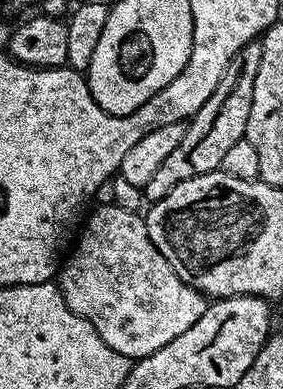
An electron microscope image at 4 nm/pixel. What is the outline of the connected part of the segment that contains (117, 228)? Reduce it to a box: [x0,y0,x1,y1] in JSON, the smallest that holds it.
[59,203,207,359]

